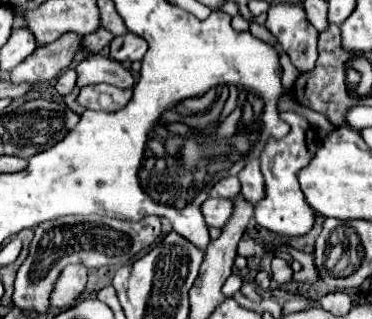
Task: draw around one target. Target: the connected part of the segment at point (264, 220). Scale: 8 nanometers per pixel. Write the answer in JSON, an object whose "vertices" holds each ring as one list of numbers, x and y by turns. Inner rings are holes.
{"vertices":[[293,111,281,113,281,119,291,127,291,131,283,139,269,139,265,149,261,151,259,159,261,159,261,173,265,177,265,197,255,205,255,221,271,233,285,237,301,237,313,229,315,211,305,201,295,173,311,161,317,149,317,135,313,127],[307,127,309,127,309,149,307,149]]}

